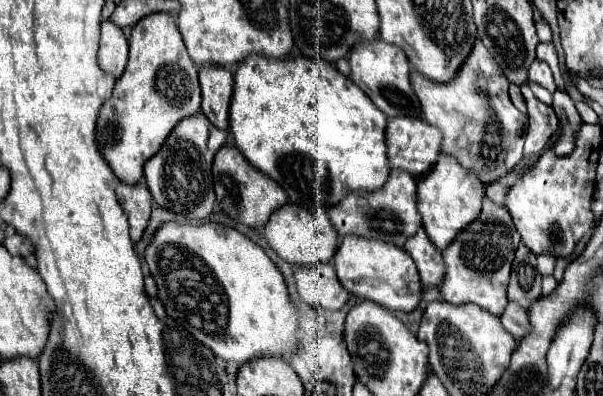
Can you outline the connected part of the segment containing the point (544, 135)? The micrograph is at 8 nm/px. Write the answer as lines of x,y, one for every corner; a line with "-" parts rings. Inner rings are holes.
527,83
521,85
521,91
523,91
523,97
527,101
527,109
529,109
529,113
527,113
529,115
529,133
527,133
527,139
525,139
522,158
522,161
525,161
529,155
541,153
547,147
551,135
557,131
559,119
557,119
551,105
541,103
531,93

